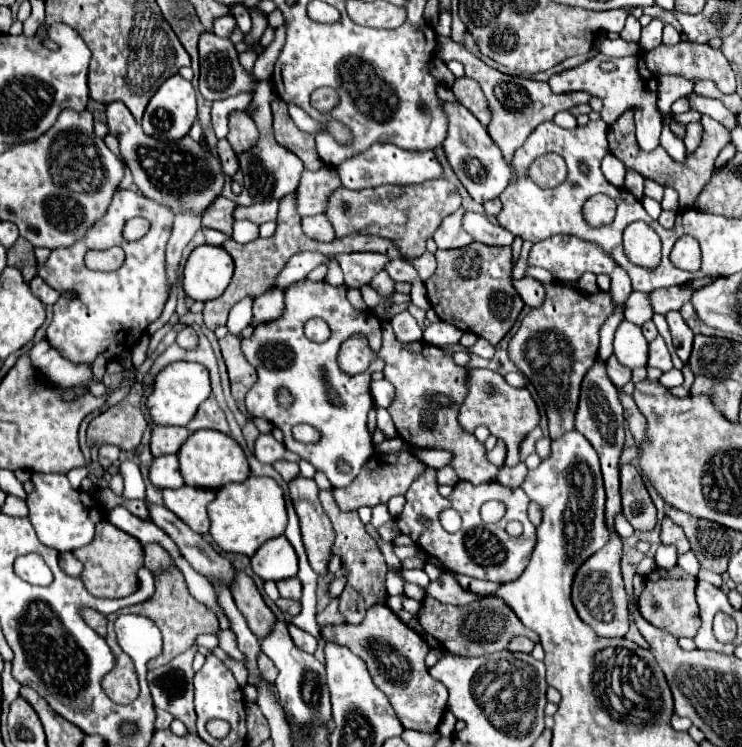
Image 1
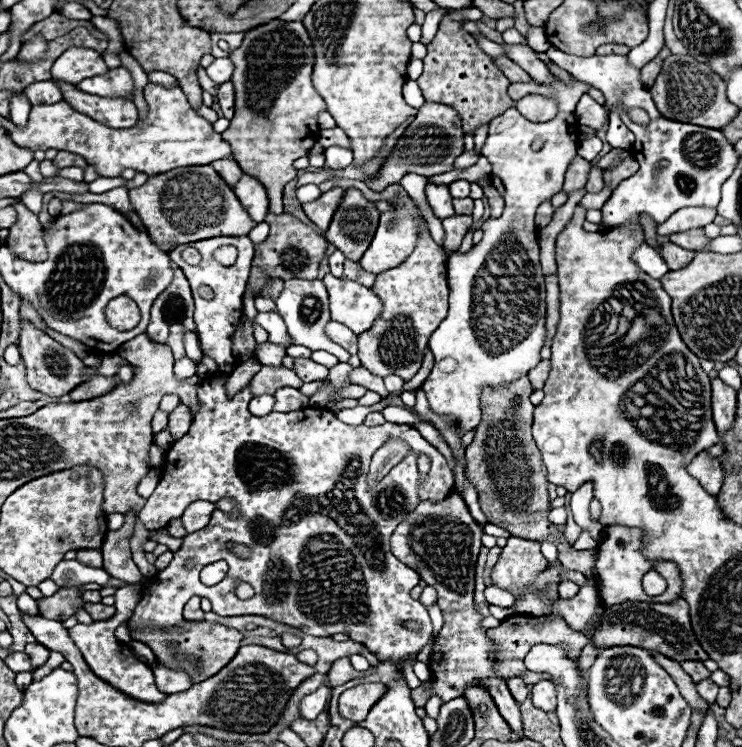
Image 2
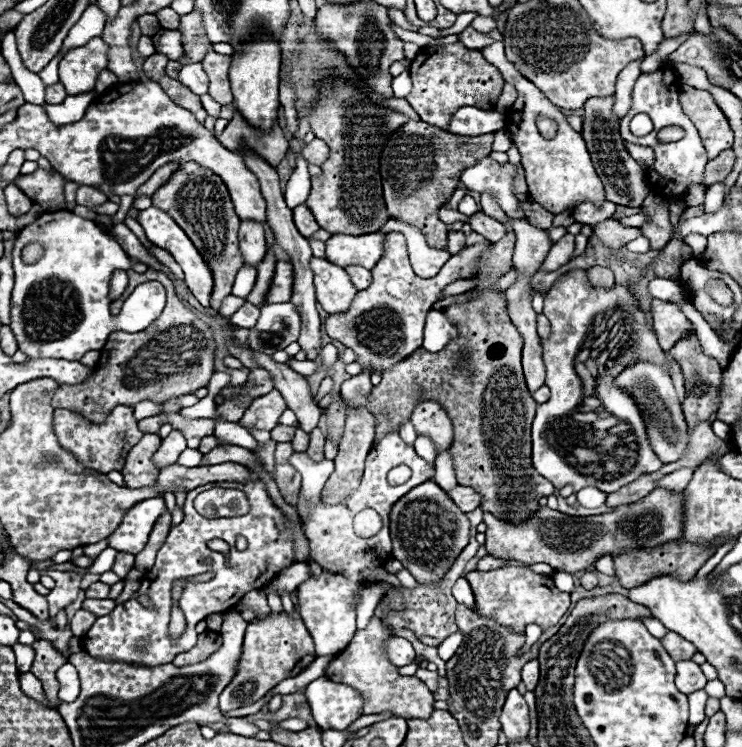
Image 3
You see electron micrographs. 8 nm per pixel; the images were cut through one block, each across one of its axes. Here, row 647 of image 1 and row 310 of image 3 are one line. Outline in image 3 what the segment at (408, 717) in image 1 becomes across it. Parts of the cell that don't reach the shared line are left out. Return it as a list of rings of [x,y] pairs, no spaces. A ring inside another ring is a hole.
[[[398,232],[386,234],[384,254],[378,260],[378,264],[372,268],[372,284],[354,296],[346,312],[330,314],[324,320],[326,334],[332,340],[342,342],[346,348],[352,348],[358,354],[358,362],[362,364],[362,368],[370,368],[372,372],[384,372],[392,368],[392,364],[398,364],[410,352],[422,346],[422,326],[426,312],[432,308],[436,300],[440,300],[442,290],[454,280],[472,276],[476,258],[490,246],[492,246],[490,242],[468,246],[464,254],[452,256],[438,272],[438,276],[430,280],[422,280],[420,276],[414,274],[408,262],[404,236],[400,236]]]

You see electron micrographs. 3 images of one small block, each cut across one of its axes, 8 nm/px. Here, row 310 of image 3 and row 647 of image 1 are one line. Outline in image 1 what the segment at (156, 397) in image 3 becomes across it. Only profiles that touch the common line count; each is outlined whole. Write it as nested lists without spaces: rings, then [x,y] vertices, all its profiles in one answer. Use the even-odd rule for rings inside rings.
[[[172,566],[172,568],[166,568],[166,570],[160,570],[160,572],[154,572],[154,582],[156,582],[156,590],[152,594],[152,598],[148,598],[146,602],[140,602],[140,604],[134,604],[134,606],[128,606],[128,608],[122,608],[118,610],[116,614],[110,614],[108,616],[108,634],[106,634],[106,642],[110,648],[116,648],[118,650],[118,642],[116,642],[116,634],[114,634],[114,620],[120,616],[120,614],[140,614],[140,616],[146,616],[150,618],[162,632],[162,638],[164,638],[164,648],[162,648],[162,654],[152,658],[150,660],[150,670],[152,668],[158,668],[162,664],[168,664],[170,660],[174,660],[178,654],[186,652],[188,648],[192,648],[196,644],[196,638],[200,634],[214,634],[218,630],[218,620],[216,620],[216,614],[210,610],[210,608],[204,608],[204,604],[200,604],[186,588],[184,584],[184,576],[182,572]]]

